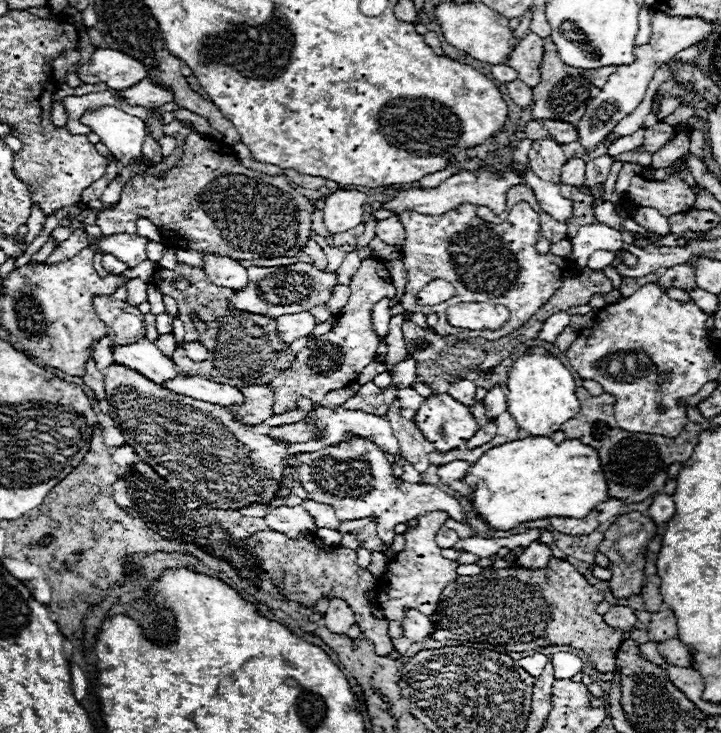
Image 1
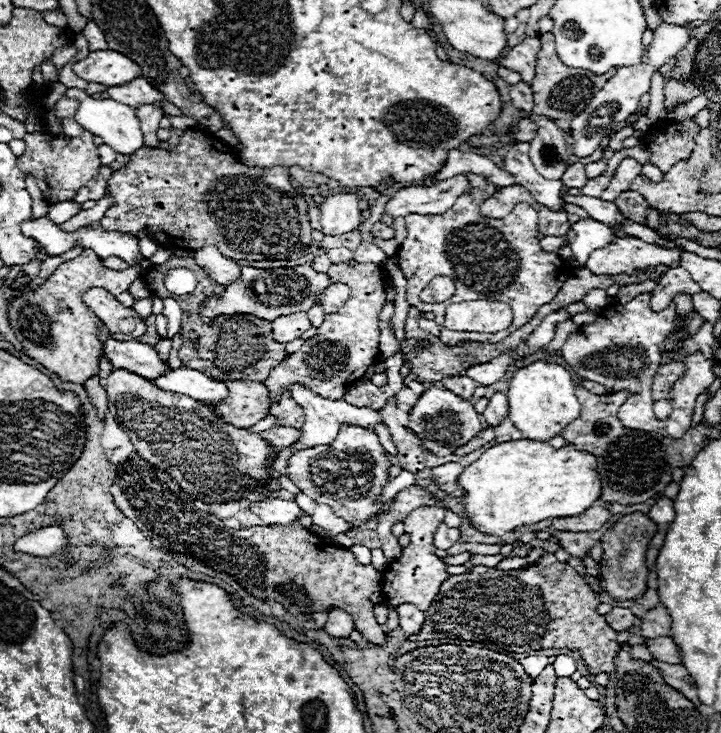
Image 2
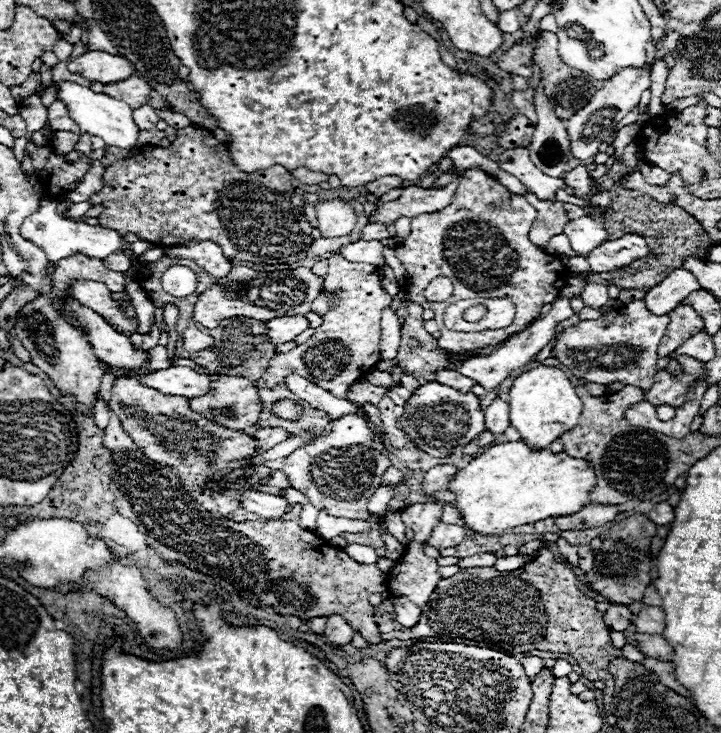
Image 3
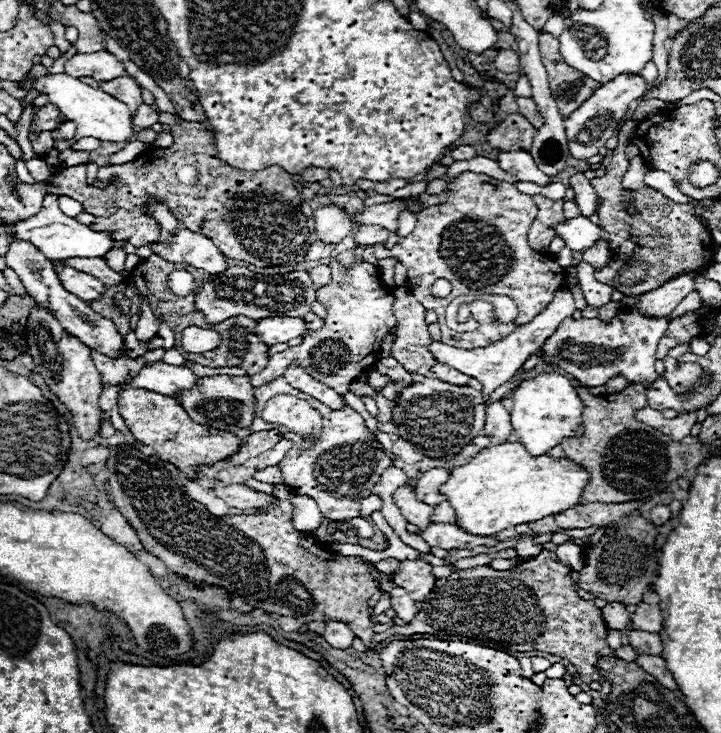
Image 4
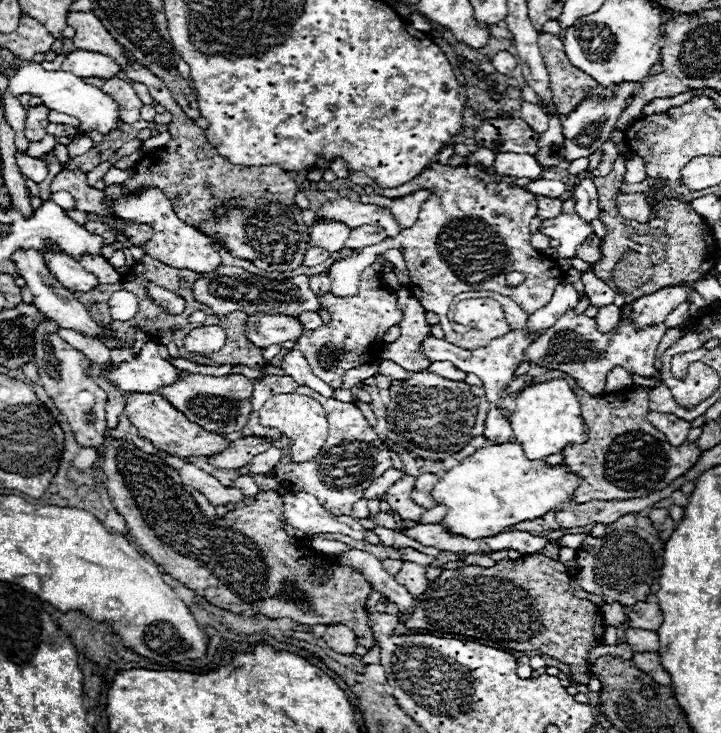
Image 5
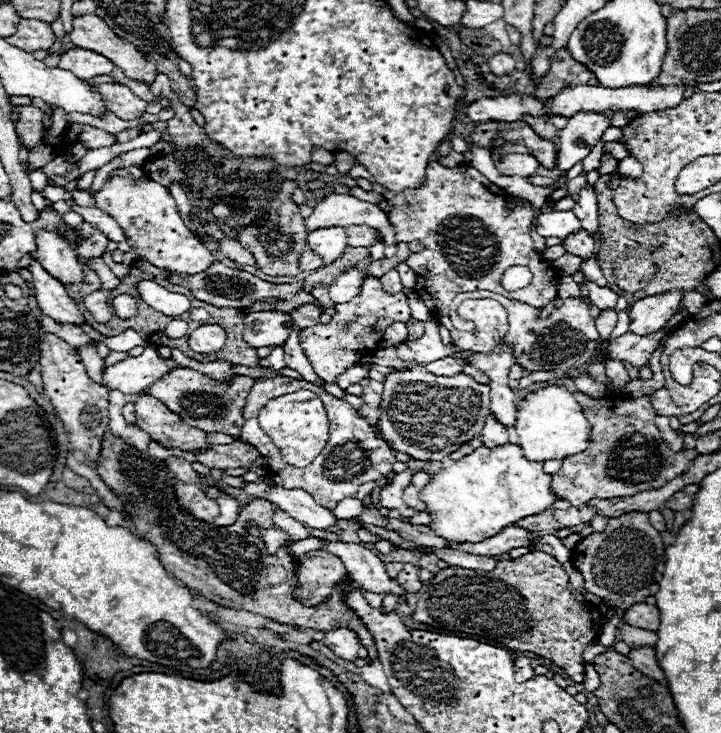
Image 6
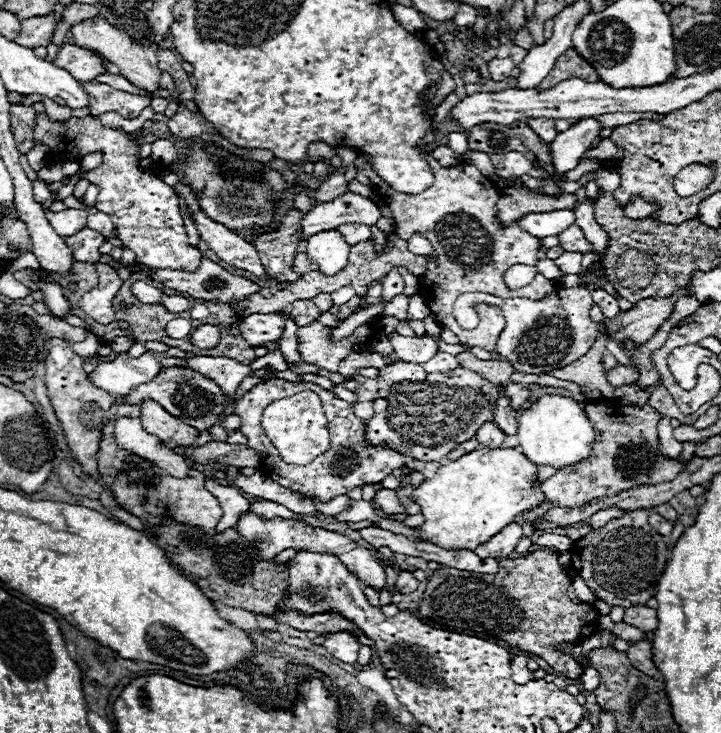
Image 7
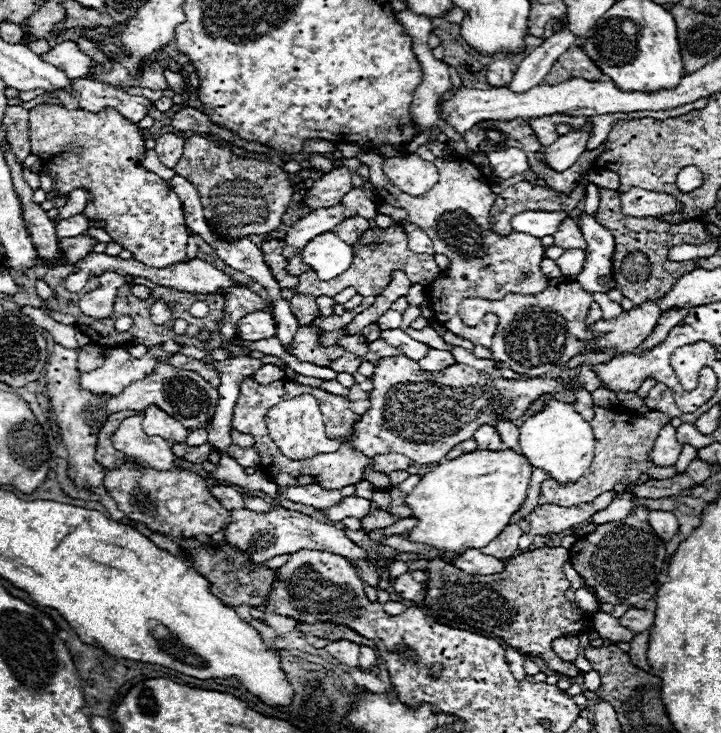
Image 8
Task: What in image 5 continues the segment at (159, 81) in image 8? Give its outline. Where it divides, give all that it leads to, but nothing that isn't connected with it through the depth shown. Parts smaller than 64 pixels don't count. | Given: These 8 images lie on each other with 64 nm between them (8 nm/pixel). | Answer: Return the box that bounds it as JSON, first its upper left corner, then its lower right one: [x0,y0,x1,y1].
[66,12,126,68]

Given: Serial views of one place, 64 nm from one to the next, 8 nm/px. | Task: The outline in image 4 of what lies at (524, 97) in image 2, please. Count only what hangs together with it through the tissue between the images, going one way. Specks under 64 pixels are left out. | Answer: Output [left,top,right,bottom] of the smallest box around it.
[516,98,544,128]

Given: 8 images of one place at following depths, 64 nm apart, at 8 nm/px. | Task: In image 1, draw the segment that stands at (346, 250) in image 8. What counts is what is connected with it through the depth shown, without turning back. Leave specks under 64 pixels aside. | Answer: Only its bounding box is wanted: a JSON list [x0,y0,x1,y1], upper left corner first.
[324,190,366,234]

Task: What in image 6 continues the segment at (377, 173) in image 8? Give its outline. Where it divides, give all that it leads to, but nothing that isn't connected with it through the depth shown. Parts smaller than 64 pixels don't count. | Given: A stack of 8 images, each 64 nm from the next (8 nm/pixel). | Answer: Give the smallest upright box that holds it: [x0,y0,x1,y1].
[348,162,558,352]

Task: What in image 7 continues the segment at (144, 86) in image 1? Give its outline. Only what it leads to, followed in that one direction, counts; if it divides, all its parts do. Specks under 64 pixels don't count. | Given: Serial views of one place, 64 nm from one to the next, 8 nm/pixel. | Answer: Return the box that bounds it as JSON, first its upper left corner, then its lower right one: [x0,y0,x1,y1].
[82,80,150,120]

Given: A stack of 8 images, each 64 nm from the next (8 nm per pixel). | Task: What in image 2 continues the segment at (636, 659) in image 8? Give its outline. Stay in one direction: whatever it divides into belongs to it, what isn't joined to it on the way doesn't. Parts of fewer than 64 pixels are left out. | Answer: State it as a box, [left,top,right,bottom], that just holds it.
[650,660,702,708]

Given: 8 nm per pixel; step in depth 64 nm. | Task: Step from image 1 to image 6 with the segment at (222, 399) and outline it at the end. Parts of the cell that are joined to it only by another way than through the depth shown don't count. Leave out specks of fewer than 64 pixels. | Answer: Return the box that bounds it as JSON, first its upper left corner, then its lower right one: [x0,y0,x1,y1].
[102,348,170,394]

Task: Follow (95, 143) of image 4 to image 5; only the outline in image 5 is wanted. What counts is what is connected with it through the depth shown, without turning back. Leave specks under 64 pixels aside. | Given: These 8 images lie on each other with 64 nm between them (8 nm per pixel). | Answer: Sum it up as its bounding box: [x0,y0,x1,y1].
[67,135,93,158]

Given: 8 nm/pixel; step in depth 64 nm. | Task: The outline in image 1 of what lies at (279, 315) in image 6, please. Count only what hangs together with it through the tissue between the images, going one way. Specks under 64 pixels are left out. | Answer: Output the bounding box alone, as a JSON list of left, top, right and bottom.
[276,312,316,344]

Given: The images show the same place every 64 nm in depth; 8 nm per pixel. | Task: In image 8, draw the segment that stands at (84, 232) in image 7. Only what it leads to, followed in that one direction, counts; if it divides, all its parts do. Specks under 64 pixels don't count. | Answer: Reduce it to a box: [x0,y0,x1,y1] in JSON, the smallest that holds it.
[56,236,96,266]

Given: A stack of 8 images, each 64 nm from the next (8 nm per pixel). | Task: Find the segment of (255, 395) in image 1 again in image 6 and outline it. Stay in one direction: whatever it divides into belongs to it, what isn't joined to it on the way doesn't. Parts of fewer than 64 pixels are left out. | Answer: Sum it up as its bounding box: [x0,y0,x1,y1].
[142,368,256,436]

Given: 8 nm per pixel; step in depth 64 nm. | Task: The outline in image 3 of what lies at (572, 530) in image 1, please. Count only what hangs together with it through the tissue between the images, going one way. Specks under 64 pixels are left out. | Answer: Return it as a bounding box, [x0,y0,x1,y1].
[554,504,620,530]

